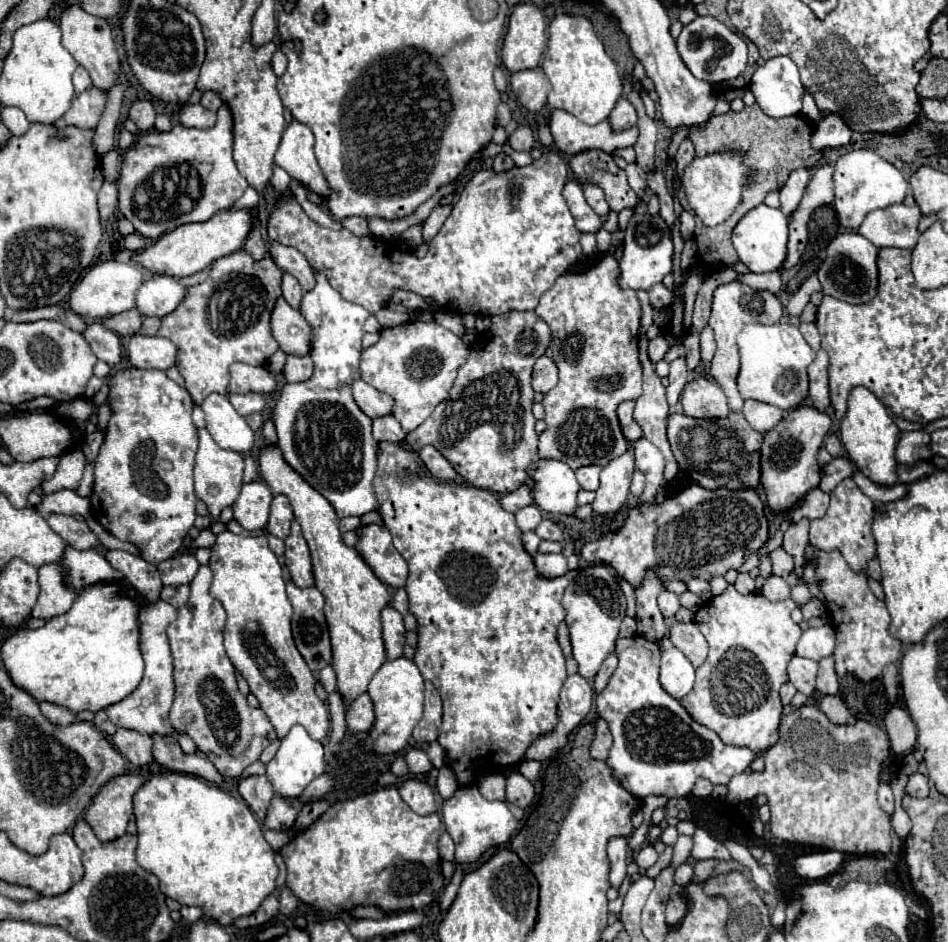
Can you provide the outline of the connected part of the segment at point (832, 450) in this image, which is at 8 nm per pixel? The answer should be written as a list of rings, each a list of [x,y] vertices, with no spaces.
[[[829,434],[827,438],[825,438],[825,448],[827,448],[827,452],[835,458],[835,456],[841,456],[843,454],[843,448],[841,448],[841,442],[839,442],[839,438],[835,436],[835,434]]]

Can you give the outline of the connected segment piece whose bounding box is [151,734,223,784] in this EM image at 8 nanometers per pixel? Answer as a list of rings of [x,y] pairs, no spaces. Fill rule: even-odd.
[[[153,734],[153,758],[175,772],[183,772],[183,774],[193,774],[199,778],[205,778],[213,784],[221,784],[223,776],[219,774],[219,770],[205,758],[199,758],[197,754],[183,754],[179,742],[175,740],[175,736],[159,736]]]

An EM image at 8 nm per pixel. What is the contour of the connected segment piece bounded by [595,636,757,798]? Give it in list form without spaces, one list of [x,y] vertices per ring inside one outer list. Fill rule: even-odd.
[[[631,636],[631,638],[619,638],[615,648],[619,654],[619,666],[615,668],[607,686],[597,694],[595,704],[599,718],[603,718],[609,724],[609,732],[613,736],[613,746],[609,748],[607,766],[613,770],[613,778],[617,778],[625,786],[625,790],[629,790],[635,798],[645,798],[645,796],[681,798],[691,794],[691,788],[699,778],[707,778],[713,784],[727,784],[733,776],[749,768],[749,764],[757,758],[749,748],[723,744],[713,730],[705,728],[703,724],[697,724],[681,706],[681,702],[669,696],[661,688],[659,684],[661,652],[657,642],[649,642],[643,636]]]

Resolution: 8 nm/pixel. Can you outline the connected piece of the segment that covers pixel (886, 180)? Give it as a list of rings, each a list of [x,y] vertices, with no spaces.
[[[863,148],[851,150],[835,162],[833,183],[835,194],[833,207],[840,225],[849,230],[857,230],[861,226],[863,218],[871,210],[901,204],[907,194],[907,180],[903,178],[903,174],[893,164],[889,164],[887,160],[877,156],[875,152],[863,150]]]

